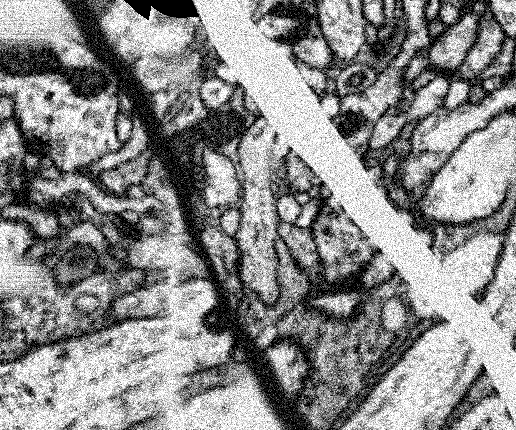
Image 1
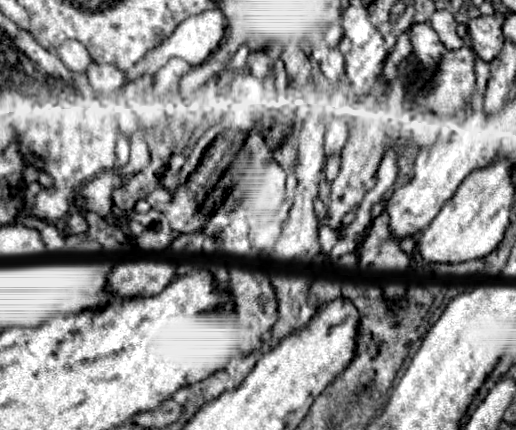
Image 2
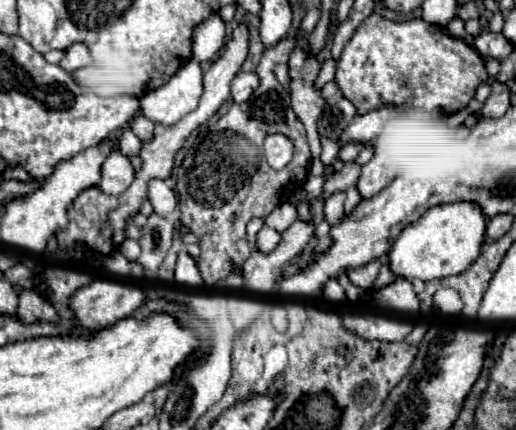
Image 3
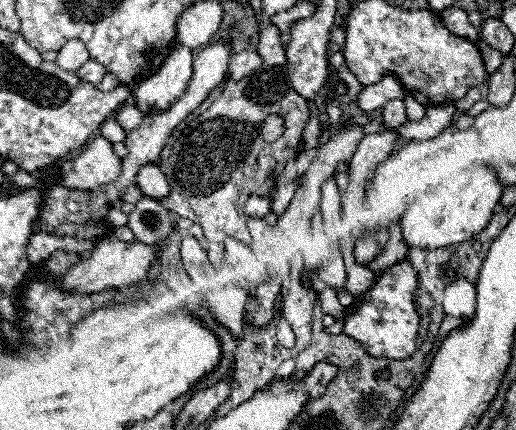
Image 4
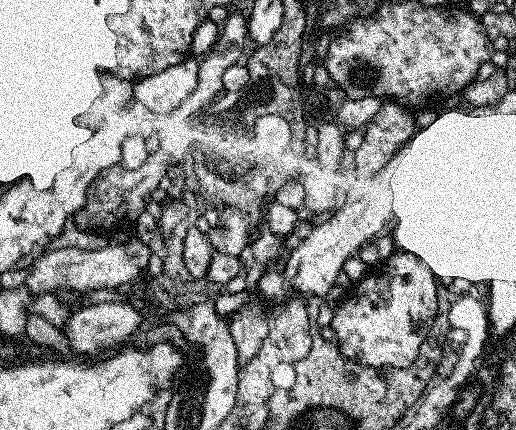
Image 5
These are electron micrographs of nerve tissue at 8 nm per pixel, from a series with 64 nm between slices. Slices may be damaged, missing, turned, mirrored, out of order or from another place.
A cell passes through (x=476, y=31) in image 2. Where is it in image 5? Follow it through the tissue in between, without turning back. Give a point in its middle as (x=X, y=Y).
(x=506, y=26)

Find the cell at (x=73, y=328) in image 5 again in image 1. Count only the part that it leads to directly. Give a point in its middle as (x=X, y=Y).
(x=154, y=300)

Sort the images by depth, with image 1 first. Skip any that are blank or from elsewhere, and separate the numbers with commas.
1, 2, 4, 3, 5

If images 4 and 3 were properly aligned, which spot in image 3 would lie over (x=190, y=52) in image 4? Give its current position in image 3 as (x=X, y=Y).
(x=197, y=66)

